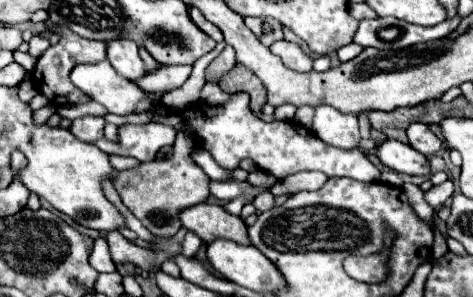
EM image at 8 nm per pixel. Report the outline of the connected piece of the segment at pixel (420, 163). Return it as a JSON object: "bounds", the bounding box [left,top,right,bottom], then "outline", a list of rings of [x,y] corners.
{"bounds":[378,140,430,176],"outline":[[[386,140],[378,146],[378,158],[384,166],[410,174],[410,176],[430,176],[430,162],[424,154],[414,150],[410,144],[402,144],[396,140]]]}

